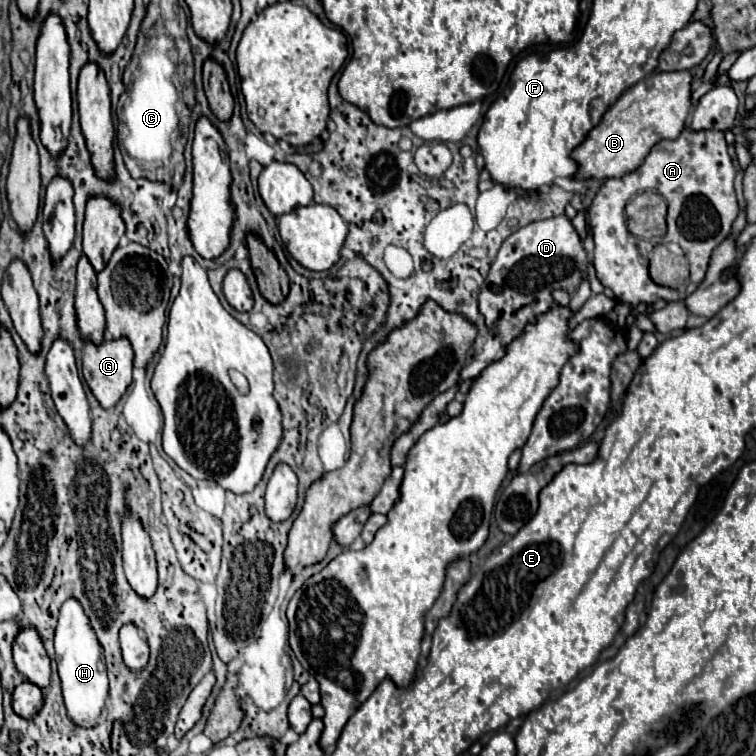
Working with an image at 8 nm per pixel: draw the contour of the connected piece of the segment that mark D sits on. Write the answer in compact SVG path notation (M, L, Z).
M568 216L530 222L516 230L504 240L480 290L480 314L488 330L500 338L502 346L508 346L516 336L524 334L526 324L534 324L536 316L556 306L552 290L564 290L568 294L578 290L580 282L588 278L588 264L588 252Z

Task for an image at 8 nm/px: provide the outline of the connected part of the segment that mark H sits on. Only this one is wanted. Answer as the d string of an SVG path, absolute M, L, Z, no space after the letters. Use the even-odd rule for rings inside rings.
M68 598L60 608L54 648L56 648L58 674L62 680L64 704L68 708L70 718L74 720L74 724L94 726L104 710L104 702L108 696L108 674L106 674L104 650L90 626L88 616L84 614L82 604L76 598Z

